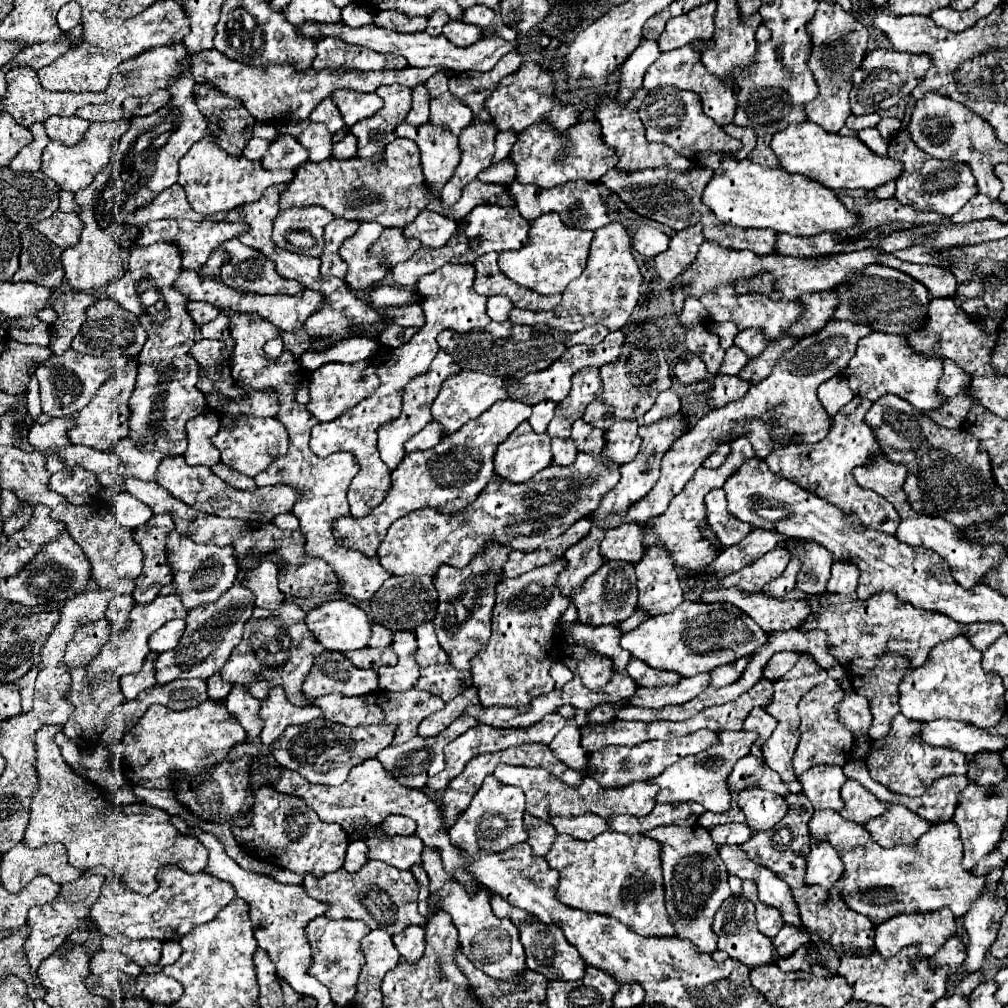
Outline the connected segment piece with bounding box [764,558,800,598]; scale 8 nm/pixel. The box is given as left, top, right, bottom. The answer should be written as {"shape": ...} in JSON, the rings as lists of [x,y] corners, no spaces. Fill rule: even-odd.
{"shape":[[[792,558],[790,564],[788,564],[788,568],[786,568],[786,572],[784,572],[778,580],[772,580],[772,582],[764,588],[764,592],[774,592],[774,596],[784,598],[790,590],[794,590],[798,572],[800,572],[800,560],[798,560],[798,558]]]}

